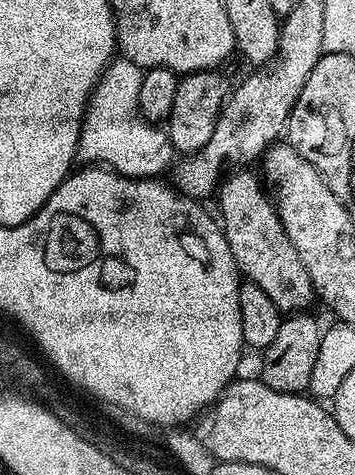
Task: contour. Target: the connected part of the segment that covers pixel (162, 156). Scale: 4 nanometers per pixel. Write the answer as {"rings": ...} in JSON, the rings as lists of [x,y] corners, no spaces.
{"rings":[[[125,58],[111,60],[110,65],[106,67],[106,73],[94,88],[94,93],[90,95],[89,104],[86,105],[86,113],[82,119],[82,129],[80,130],[80,142],[78,143],[77,159],[79,161],[87,160],[90,163],[87,165],[105,166],[107,169],[117,172],[119,177],[136,180],[161,177],[161,172],[166,167],[166,171],[171,167],[170,156],[175,155],[175,150],[170,144],[170,137],[161,127],[151,127],[148,121],[142,117],[142,111],[138,105],[142,74],[143,69],[135,66],[131,60]]]}

